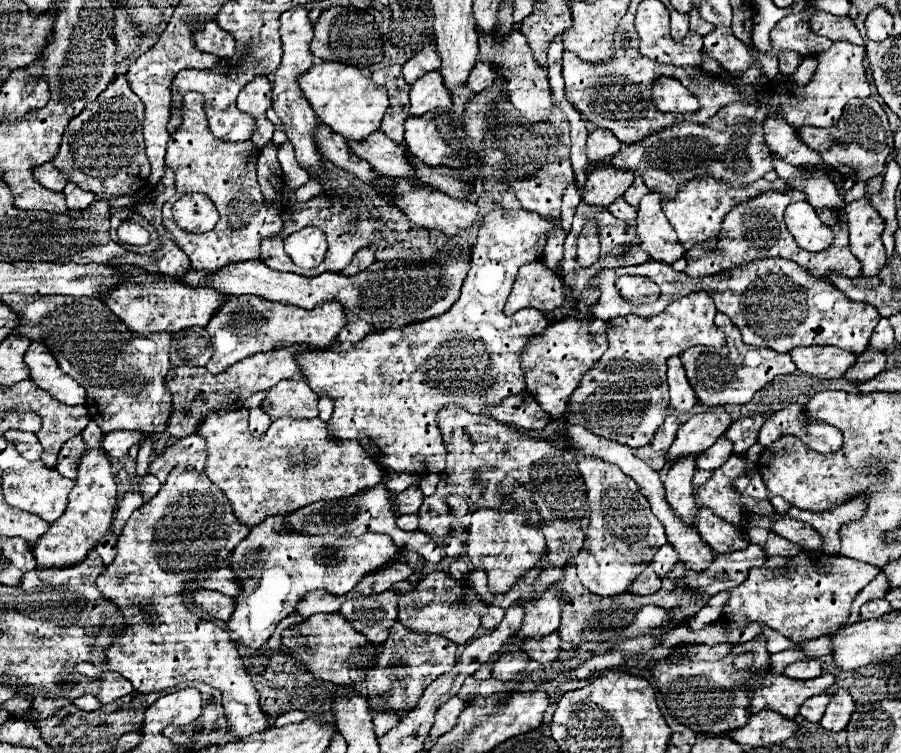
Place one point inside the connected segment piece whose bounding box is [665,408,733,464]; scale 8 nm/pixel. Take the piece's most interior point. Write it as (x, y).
(700, 431)

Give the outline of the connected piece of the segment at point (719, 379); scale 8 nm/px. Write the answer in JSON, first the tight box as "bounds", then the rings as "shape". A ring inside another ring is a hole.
{"bounds":[679,312,797,406],"shape":[[[717,312],[715,326],[725,332],[727,342],[721,348],[711,346],[693,346],[687,348],[679,358],[687,370],[687,378],[697,394],[697,398],[705,406],[725,406],[725,404],[745,404],[753,398],[757,390],[761,390],[767,382],[771,382],[779,374],[793,374],[797,370],[795,362],[789,354],[777,354],[771,348],[753,348],[743,344],[741,334],[733,328],[733,322]]]}

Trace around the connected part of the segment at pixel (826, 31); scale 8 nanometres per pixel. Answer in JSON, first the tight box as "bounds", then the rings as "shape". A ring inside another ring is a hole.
{"bounds":[807,10,863,46],"shape":[[[815,10],[807,24],[811,32],[817,32],[829,40],[849,40],[853,44],[863,46],[863,38],[859,36],[859,30],[849,16],[833,16],[829,12]]]}

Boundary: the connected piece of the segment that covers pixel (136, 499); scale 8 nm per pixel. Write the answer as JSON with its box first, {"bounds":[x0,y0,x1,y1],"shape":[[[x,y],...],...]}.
{"bounds":[111,488,143,536],"shape":[[[137,488],[125,492],[123,498],[121,498],[121,502],[119,502],[119,508],[117,508],[117,512],[115,512],[115,520],[113,520],[111,532],[119,536],[119,534],[121,534],[121,528],[125,526],[127,518],[131,516],[131,512],[137,510],[141,504],[143,504],[143,494],[141,494]]]}

